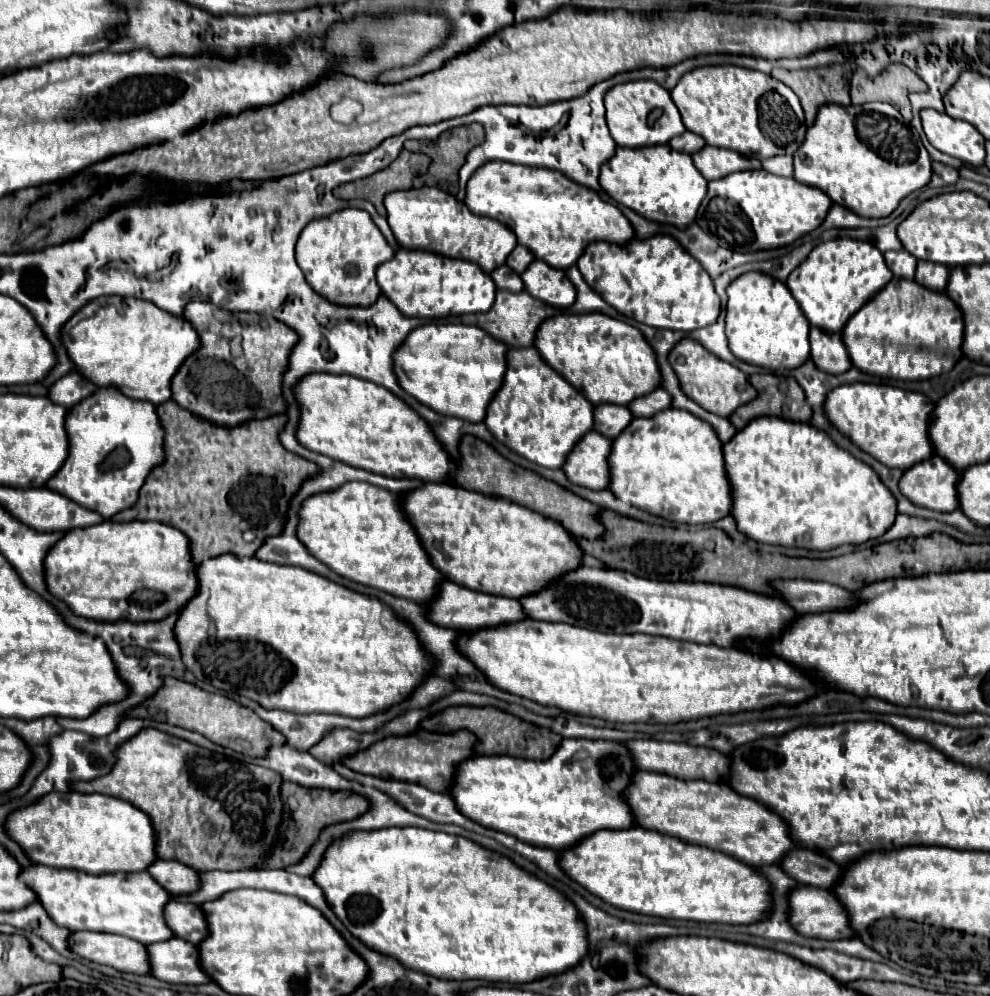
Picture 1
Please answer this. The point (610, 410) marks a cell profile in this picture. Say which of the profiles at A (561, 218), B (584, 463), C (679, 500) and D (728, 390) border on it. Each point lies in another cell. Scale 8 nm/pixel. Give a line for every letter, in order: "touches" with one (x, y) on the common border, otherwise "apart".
A: apart
B: touches (603, 435)
C: touches (623, 429)
D: apart

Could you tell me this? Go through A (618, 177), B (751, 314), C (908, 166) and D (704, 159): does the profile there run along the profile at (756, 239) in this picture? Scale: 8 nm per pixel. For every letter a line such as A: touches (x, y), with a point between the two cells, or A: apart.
A: touches (702, 200)
B: apart
C: touches (814, 187)
D: touches (734, 172)

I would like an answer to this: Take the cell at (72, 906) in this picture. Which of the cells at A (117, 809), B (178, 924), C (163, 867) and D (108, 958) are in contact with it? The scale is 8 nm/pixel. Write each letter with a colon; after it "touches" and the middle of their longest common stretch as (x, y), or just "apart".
A: touches (87, 871)
B: touches (166, 920)
C: touches (159, 883)
D: touches (114, 933)

